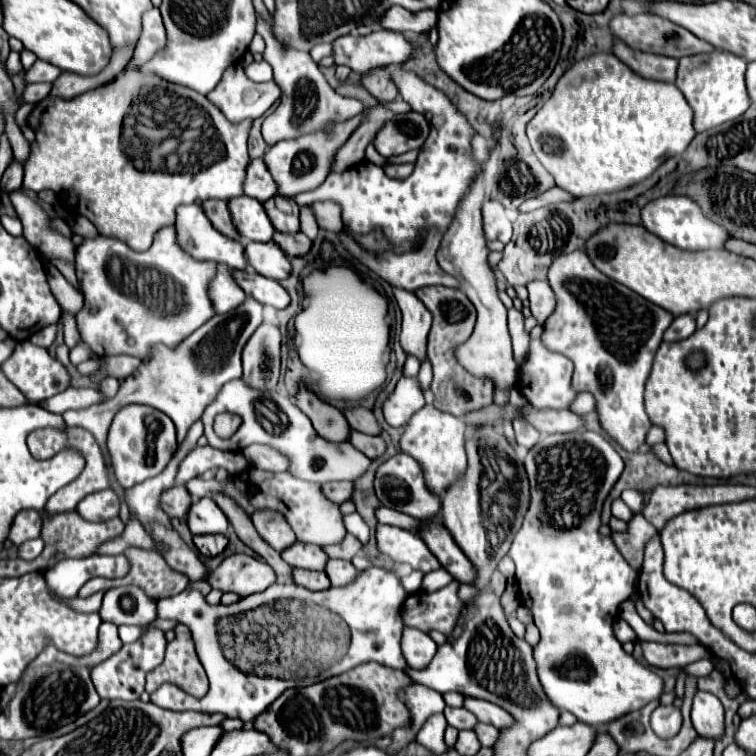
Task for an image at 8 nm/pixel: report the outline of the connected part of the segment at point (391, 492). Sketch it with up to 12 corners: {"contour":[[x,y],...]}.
{"contour":[[398,452],[378,468],[382,506],[418,520],[436,518],[440,496],[424,470]]}

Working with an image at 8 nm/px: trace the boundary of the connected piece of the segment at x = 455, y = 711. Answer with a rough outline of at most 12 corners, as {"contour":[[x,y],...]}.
{"contour":[[446,706],[448,724],[458,730],[474,730],[476,716],[466,708]]}

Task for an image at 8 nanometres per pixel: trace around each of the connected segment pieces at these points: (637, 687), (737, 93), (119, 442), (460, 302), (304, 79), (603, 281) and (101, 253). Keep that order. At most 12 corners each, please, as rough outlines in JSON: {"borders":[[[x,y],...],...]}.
{"borders":[[[548,434],[508,556],[552,706],[606,726],[660,698],[612,632],[638,572],[602,504],[624,462]],[[722,50],[678,60],[696,132],[742,116],[746,60]],[[124,406],[108,452],[122,488],[158,476],[176,428],[150,406]],[[420,288],[434,316],[434,406],[458,418],[490,406],[494,382],[460,366],[476,310],[462,290]],[[256,12],[262,56],[282,90],[262,124],[272,146],[364,110],[322,76],[308,52]],[[556,258],[542,342],[574,362],[604,430],[636,452],[672,314]],[[176,226],[76,248],[78,332],[142,360],[214,316]]]}

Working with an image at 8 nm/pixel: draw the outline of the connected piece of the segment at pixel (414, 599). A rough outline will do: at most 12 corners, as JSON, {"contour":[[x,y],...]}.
{"contour":[[458,582],[402,604],[408,628],[450,636],[464,606]]}

